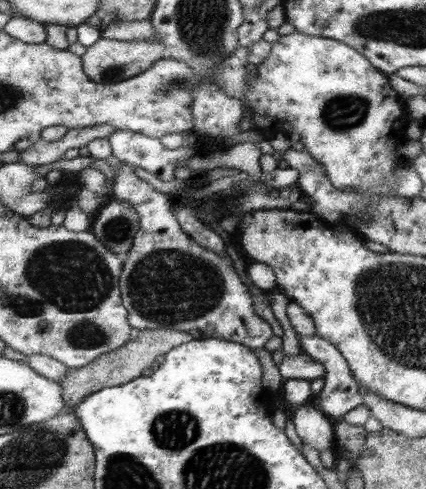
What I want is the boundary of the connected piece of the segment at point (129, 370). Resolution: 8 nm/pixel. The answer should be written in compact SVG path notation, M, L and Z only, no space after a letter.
M174 329L133 331L128 344L100 355L87 366L67 370L65 377L58 382L63 392L64 406L67 409L73 408L76 404L80 404L80 400L92 395L92 392L98 392L103 388L121 385L139 378L142 370L150 367L156 356L166 355L174 347L190 342L190 340L193 339L188 333L178 332Z

